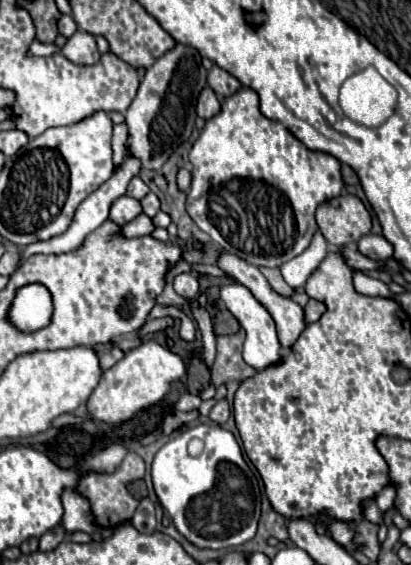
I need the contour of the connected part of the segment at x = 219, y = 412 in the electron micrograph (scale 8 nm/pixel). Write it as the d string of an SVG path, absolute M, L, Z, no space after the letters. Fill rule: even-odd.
M227 399L217 401L215 407L213 407L211 413L209 413L209 417L211 417L215 423L219 423L219 425L223 425L223 423L229 419L229 415L231 415L231 407L229 407Z

